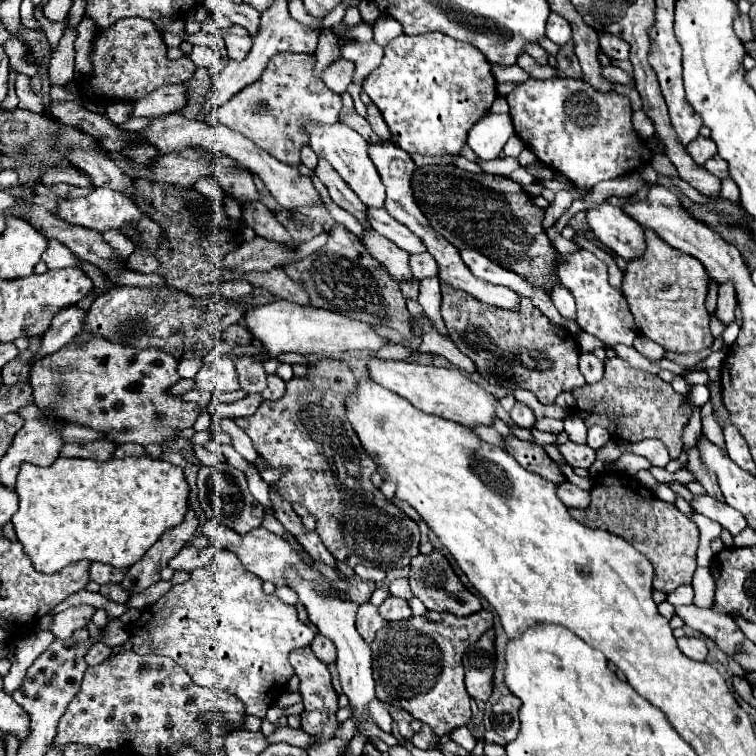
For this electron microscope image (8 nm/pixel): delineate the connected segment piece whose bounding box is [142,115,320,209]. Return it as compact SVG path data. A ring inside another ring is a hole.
M166 115L162 119L152 121L144 131L142 131L160 151L180 151L186 147L206 147L214 153L222 153L228 155L236 161L240 161L246 169L250 169L254 175L258 175L264 185L268 187L268 191L274 195L274 199L284 207L284 209L296 209L300 205L308 205L308 203L320 203L320 195L316 193L310 177L300 175L296 167L290 167L286 163L278 163L278 159L274 159L270 153L262 151L260 147L256 147L254 143L250 143L248 137L216 123L204 123L204 121L190 121L184 115Z

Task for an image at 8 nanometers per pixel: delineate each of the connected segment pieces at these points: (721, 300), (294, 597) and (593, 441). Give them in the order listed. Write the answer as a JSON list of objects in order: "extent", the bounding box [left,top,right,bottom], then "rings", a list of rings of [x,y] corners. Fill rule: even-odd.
[{"extent":[716,281,736,325],"rings":[[[726,281],[718,289],[718,307],[716,307],[716,317],[728,325],[734,321],[734,309],[736,309],[736,289],[732,281]]]},{"extent":[275,586,298,606],"rings":[[[287,586],[276,588],[275,595],[284,603],[295,606],[298,603],[298,595]]]},{"extent":[588,425,610,449],"rings":[[[592,425],[592,427],[588,429],[588,445],[590,445],[592,449],[600,449],[608,439],[610,439],[608,429],[598,427],[598,425]]]}]

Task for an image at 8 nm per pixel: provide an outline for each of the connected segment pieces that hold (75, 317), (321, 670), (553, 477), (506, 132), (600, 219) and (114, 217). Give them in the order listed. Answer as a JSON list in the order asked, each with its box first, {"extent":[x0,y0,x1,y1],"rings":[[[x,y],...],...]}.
[{"extent":[34,305,88,361],"rings":[[[70,305],[70,307],[60,309],[60,311],[54,315],[54,319],[52,319],[50,329],[44,333],[40,353],[34,357],[34,361],[46,357],[46,353],[58,351],[58,349],[60,349],[62,345],[66,345],[72,337],[76,337],[76,335],[82,331],[82,327],[84,327],[86,315],[88,315],[88,311],[86,311],[86,309],[80,309],[78,305]]]},{"extent":[290,647,338,743],"rings":[[[310,647],[292,651],[290,655],[290,663],[294,667],[294,671],[300,677],[300,695],[304,701],[304,713],[302,717],[302,729],[316,741],[316,743],[324,743],[330,741],[334,737],[334,731],[338,729],[338,719],[336,719],[336,709],[338,709],[338,693],[332,687],[332,677],[328,673],[326,663],[322,663],[314,651]]]},{"extent":[504,437,566,485],"rings":[[[508,437],[504,447],[506,447],[506,451],[510,451],[510,455],[524,469],[528,469],[528,471],[552,481],[554,485],[562,485],[566,481],[562,469],[558,467],[558,463],[554,463],[540,445],[528,443],[528,441],[520,441],[516,437]]]},{"extent":[468,113,514,161],"rings":[[[486,113],[474,123],[468,133],[468,147],[484,161],[496,159],[502,153],[502,147],[512,137],[514,127],[510,115],[502,113]]]},{"extent":[586,201,646,259],"rings":[[[604,201],[598,207],[592,207],[586,213],[586,217],[598,241],[610,247],[620,257],[630,259],[630,257],[638,257],[644,251],[646,241],[644,241],[642,225],[636,223],[620,207],[614,207],[608,201]]]},{"extent":[56,187,160,247],"rings":[[[94,187],[86,197],[58,197],[58,201],[56,201],[56,215],[60,219],[64,219],[66,223],[82,225],[82,227],[88,227],[88,229],[94,229],[94,231],[120,229],[122,225],[132,223],[134,227],[140,229],[142,243],[146,247],[156,247],[160,243],[160,227],[152,219],[142,215],[138,211],[138,207],[134,207],[134,203],[130,199],[126,199],[122,193],[112,191],[108,187]]]}]

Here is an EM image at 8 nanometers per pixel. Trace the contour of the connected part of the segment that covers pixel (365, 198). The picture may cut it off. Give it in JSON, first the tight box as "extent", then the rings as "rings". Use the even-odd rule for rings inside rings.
{"extent":[304,123,384,207],"rings":[[[308,123],[304,131],[310,137],[310,147],[318,157],[324,157],[338,173],[340,177],[350,185],[350,189],[362,199],[364,205],[368,207],[384,207],[384,187],[382,179],[368,155],[368,141],[354,129],[350,129],[344,123],[334,123],[334,125],[322,125],[322,123]]]}

